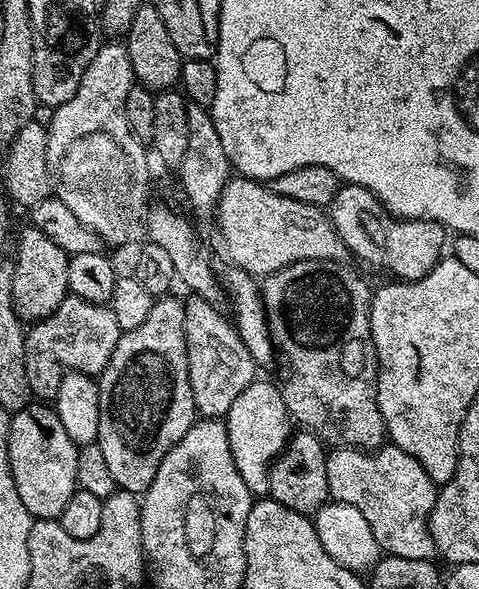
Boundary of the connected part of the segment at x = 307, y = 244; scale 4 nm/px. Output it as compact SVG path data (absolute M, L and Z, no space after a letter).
M228 179L217 204L218 219L219 239L227 254L226 262L256 277L272 275L297 261L342 260L348 254L324 208L281 197L258 179Z

